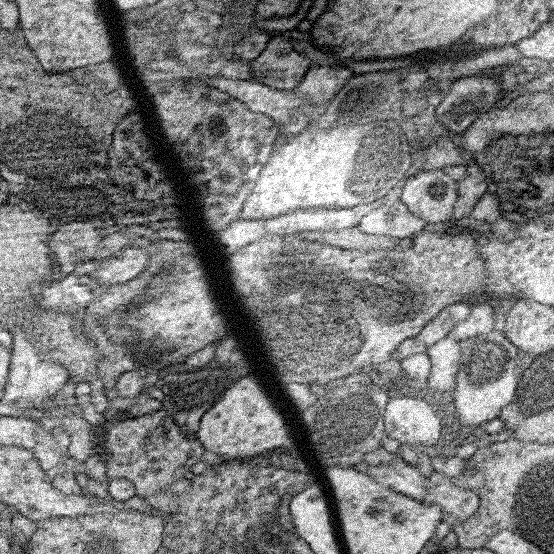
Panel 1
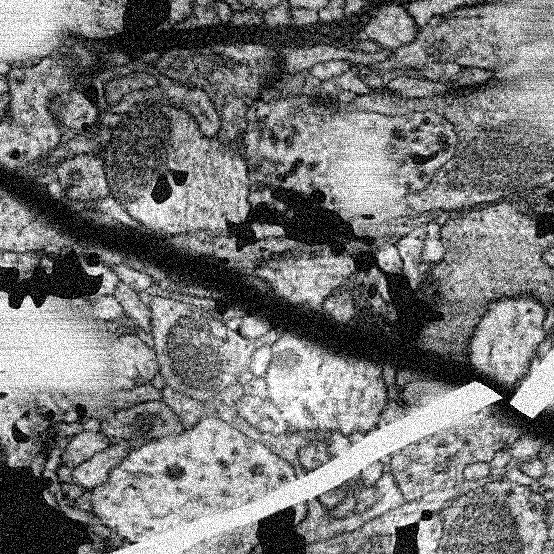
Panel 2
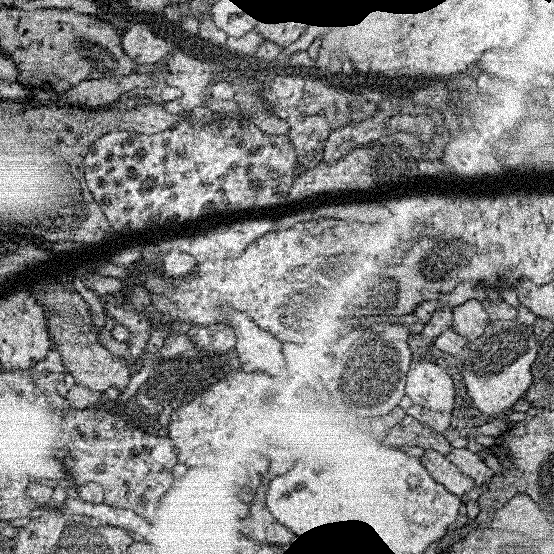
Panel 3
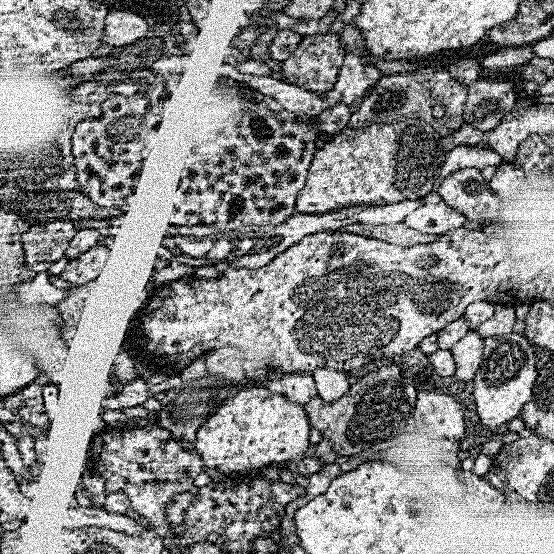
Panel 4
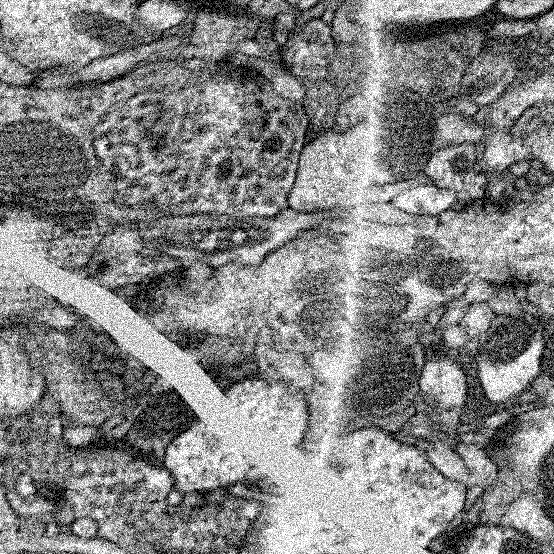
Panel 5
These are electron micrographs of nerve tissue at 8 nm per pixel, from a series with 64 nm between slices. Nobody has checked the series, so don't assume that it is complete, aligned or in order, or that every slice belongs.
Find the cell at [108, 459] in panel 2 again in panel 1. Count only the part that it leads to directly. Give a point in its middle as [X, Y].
[396, 477]

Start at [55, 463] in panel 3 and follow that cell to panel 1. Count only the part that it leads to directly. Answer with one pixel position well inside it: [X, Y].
[5, 431]

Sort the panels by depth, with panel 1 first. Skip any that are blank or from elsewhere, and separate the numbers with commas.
1, 4, 5, 3, 2

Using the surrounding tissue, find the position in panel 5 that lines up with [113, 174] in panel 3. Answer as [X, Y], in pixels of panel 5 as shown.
[125, 136]

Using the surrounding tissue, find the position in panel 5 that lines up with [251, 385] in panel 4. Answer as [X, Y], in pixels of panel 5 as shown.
[243, 378]

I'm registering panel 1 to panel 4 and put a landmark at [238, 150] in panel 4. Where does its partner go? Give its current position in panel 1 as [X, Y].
[191, 156]

